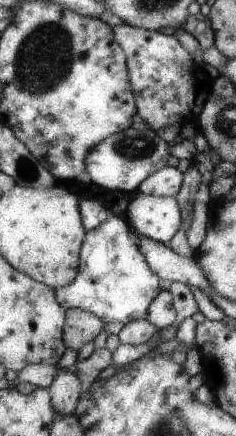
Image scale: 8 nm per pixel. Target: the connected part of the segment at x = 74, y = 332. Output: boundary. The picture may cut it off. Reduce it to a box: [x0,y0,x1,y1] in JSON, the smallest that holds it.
[64,308,105,352]

